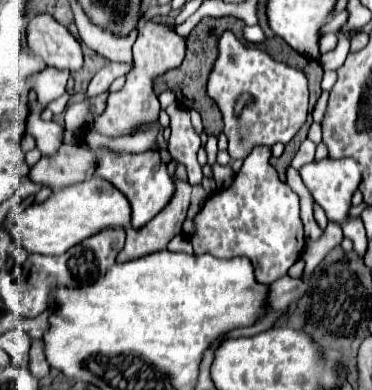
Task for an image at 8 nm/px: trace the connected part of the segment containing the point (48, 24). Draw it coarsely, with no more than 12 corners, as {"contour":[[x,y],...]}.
{"contour":[[52,16],[26,28],[30,50],[48,66],[82,68],[80,42]]}

